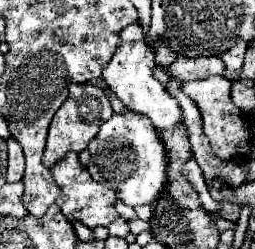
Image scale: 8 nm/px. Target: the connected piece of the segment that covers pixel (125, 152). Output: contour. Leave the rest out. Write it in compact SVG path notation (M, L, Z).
M129 108L121 114L113 112L113 116L101 124L87 150L91 154L91 162L87 166L91 178L115 190L117 198L127 206L157 202L167 178L167 156L149 118L143 118L143 114Z

